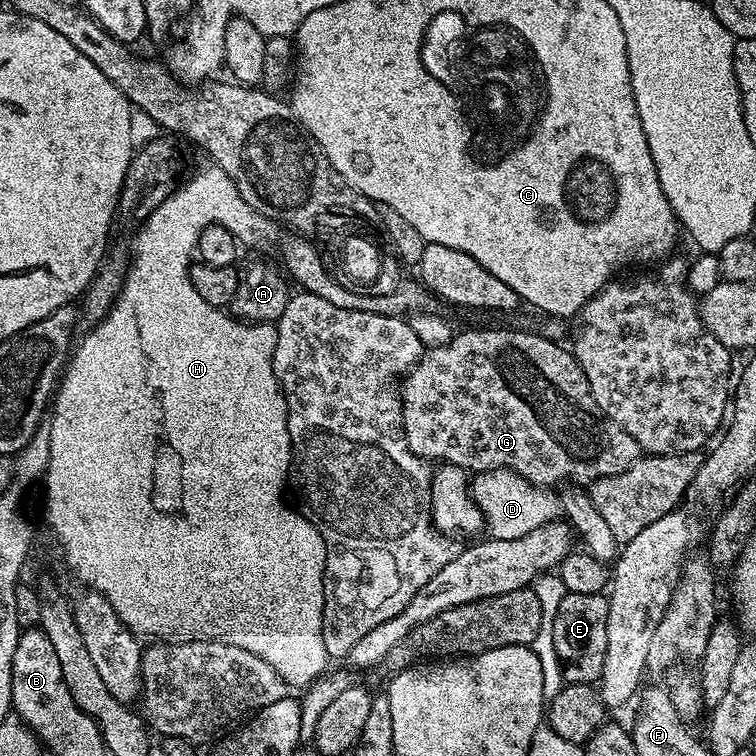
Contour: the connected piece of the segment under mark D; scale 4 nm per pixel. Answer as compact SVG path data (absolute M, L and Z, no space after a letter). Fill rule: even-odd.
M509 468L477 473L471 479L469 492L483 512L487 535L494 539L524 538L545 524L553 523L564 512L555 491L532 484Z

